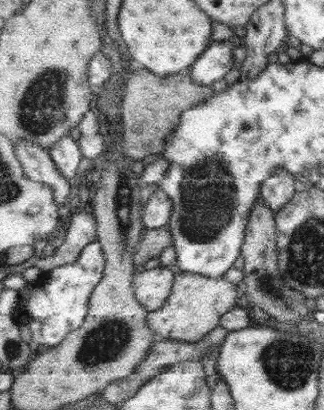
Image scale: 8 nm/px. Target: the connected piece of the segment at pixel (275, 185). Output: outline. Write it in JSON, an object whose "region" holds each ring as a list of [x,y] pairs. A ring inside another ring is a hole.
{"region":[[[278,168],[277,171],[278,173],[265,180],[261,189],[263,200],[272,208],[275,215],[296,193],[295,177],[292,177],[292,173],[288,173],[284,168]]]}

